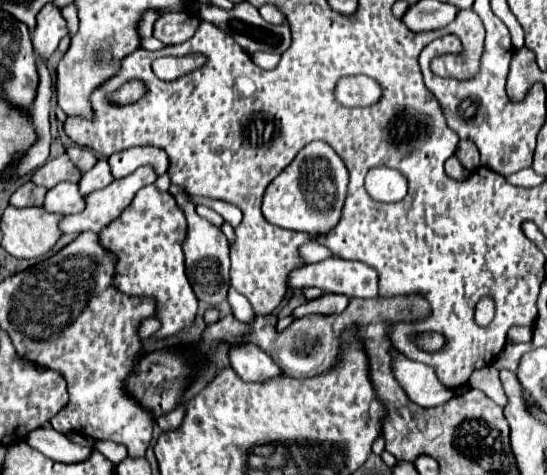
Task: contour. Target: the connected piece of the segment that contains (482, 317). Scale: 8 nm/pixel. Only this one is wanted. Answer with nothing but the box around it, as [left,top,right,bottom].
[475,297,495,327]

